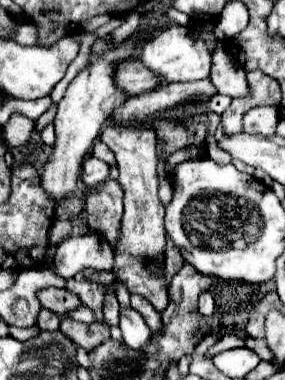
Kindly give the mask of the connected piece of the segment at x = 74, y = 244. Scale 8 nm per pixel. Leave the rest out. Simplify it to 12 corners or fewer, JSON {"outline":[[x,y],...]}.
{"outline":[[104,235],[64,239],[54,255],[70,279],[88,265],[110,271],[114,253]]}

